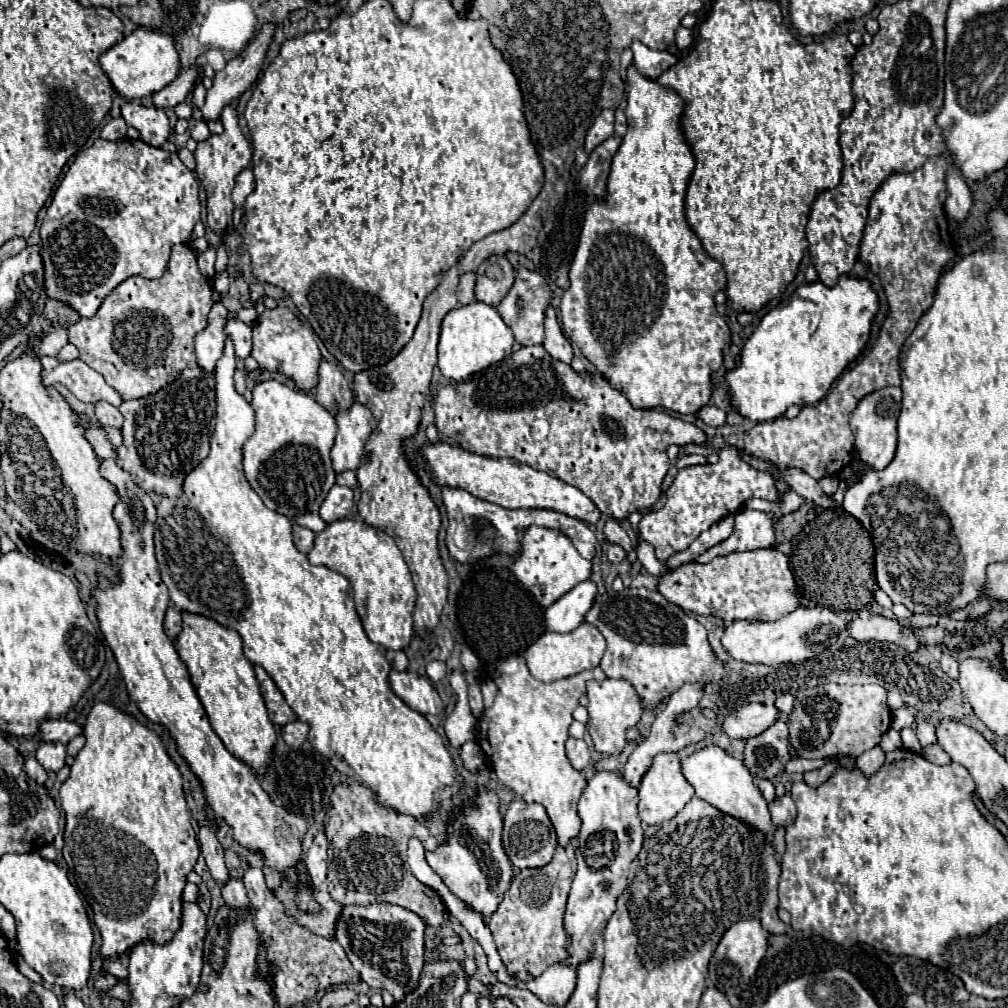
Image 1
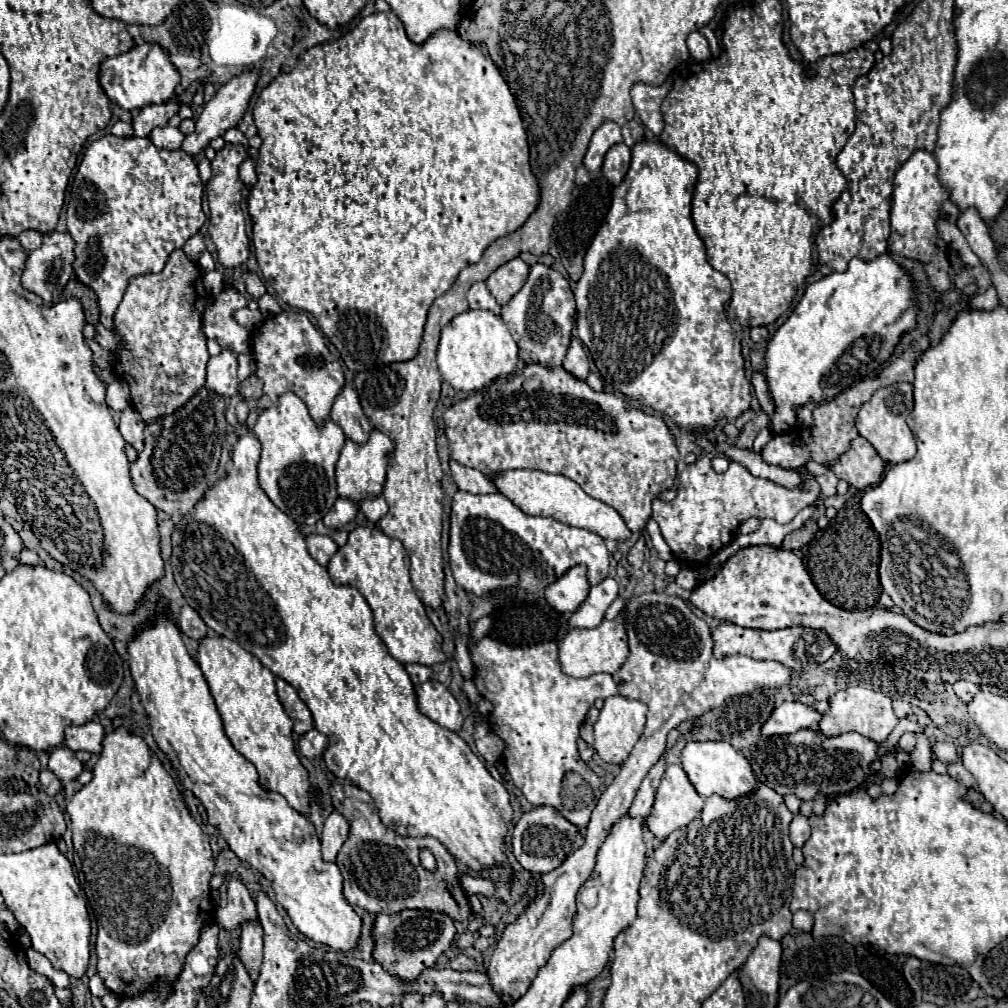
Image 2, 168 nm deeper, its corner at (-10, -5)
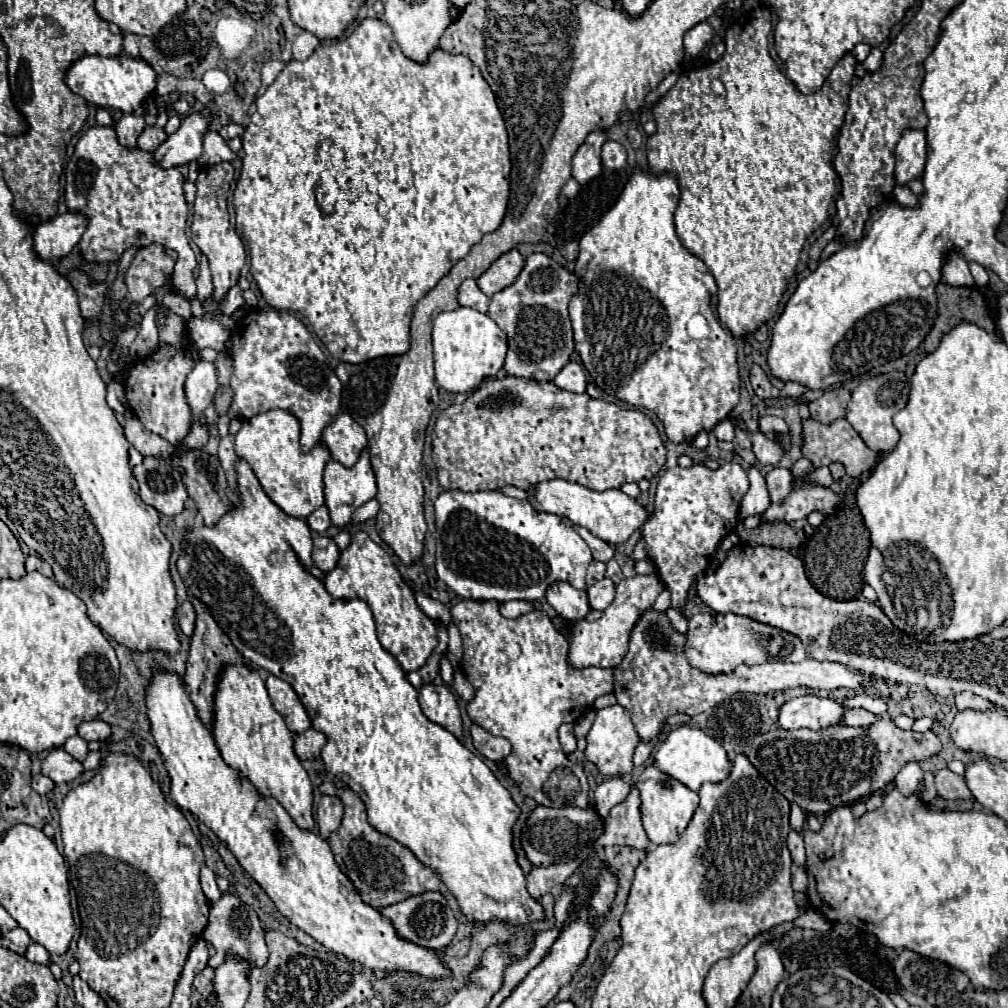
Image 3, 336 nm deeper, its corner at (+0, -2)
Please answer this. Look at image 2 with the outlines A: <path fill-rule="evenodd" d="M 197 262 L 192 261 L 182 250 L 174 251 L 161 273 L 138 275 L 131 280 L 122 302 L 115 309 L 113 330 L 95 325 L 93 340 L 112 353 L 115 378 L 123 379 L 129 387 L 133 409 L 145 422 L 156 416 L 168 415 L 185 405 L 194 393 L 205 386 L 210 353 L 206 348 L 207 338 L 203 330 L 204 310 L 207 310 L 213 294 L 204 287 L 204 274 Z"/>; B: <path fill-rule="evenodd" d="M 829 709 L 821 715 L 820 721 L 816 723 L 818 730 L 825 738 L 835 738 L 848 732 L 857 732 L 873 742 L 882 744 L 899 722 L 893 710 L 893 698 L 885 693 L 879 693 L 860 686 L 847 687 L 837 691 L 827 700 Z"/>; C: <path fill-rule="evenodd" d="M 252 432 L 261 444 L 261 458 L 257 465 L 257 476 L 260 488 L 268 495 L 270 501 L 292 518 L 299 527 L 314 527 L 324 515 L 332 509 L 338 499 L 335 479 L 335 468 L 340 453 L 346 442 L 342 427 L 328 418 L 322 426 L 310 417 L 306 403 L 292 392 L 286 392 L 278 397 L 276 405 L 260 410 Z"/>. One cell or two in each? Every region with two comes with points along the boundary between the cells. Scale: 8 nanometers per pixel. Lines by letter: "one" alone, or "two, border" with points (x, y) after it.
A: one
B: one
C: one

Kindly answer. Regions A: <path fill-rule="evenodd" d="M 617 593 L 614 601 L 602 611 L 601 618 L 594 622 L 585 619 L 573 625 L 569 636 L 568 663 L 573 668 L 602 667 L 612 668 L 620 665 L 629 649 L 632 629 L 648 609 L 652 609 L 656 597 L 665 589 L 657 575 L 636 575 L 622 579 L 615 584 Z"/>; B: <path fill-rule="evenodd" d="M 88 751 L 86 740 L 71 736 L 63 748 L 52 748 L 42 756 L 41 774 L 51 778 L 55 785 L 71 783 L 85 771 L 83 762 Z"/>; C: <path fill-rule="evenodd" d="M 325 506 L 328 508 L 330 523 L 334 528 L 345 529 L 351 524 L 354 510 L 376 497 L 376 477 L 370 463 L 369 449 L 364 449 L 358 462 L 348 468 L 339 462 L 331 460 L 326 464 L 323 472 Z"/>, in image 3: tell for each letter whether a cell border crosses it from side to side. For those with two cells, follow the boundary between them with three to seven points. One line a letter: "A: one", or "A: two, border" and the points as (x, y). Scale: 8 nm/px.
A: one
B: two, border (62, 748), (72, 756), (82, 763)
C: one

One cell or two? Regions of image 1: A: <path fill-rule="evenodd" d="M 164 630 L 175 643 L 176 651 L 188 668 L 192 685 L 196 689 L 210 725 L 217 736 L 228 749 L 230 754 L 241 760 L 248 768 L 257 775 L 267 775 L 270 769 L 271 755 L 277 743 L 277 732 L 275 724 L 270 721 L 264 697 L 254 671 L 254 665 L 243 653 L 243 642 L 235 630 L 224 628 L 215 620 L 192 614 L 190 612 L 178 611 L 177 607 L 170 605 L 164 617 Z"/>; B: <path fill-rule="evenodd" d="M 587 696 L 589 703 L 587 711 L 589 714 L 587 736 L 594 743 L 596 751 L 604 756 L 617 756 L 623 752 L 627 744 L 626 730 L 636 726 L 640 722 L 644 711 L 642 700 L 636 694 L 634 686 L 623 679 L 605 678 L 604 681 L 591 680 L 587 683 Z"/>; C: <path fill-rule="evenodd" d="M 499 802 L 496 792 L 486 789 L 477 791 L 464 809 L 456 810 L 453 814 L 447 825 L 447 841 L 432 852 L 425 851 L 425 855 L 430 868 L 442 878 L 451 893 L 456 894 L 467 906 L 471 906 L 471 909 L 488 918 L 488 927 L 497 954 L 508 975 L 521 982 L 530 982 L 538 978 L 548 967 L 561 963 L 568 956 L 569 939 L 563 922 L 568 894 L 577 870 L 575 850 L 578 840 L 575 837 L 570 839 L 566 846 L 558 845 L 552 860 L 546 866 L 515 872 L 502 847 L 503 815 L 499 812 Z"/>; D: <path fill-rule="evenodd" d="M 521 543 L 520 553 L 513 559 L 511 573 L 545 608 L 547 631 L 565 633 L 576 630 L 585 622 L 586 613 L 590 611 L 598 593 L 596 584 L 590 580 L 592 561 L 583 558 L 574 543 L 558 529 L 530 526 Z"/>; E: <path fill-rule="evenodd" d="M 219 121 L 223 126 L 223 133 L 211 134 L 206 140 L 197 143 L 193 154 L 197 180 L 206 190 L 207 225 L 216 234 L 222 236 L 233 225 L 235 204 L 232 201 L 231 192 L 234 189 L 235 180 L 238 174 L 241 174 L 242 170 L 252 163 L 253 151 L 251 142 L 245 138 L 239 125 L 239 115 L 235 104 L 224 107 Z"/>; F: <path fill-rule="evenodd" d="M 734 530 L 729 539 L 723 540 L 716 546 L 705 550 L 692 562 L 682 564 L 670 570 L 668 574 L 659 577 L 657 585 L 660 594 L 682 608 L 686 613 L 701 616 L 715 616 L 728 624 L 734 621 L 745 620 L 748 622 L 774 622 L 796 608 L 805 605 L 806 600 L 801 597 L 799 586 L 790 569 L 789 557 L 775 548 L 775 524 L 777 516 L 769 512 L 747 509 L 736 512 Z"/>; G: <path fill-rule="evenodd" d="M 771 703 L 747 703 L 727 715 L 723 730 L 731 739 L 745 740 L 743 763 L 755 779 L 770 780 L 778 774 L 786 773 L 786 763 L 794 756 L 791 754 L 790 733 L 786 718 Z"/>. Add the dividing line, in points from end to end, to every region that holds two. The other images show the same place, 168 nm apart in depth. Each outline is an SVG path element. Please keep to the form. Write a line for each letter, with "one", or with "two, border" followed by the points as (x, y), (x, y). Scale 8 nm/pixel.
A: two, border (182, 611), (181, 629), (174, 641)
B: one
C: two, border (514, 871), (510, 883), (497, 907), (487, 917)
D: two, border (589, 579), (574, 585), (545, 609)
E: one
F: two, border (774, 547), (731, 551), (724, 555), (717, 555), (705, 563), (693, 561)
G: two, border (784, 718), (777, 719), (760, 733), (745, 740)

